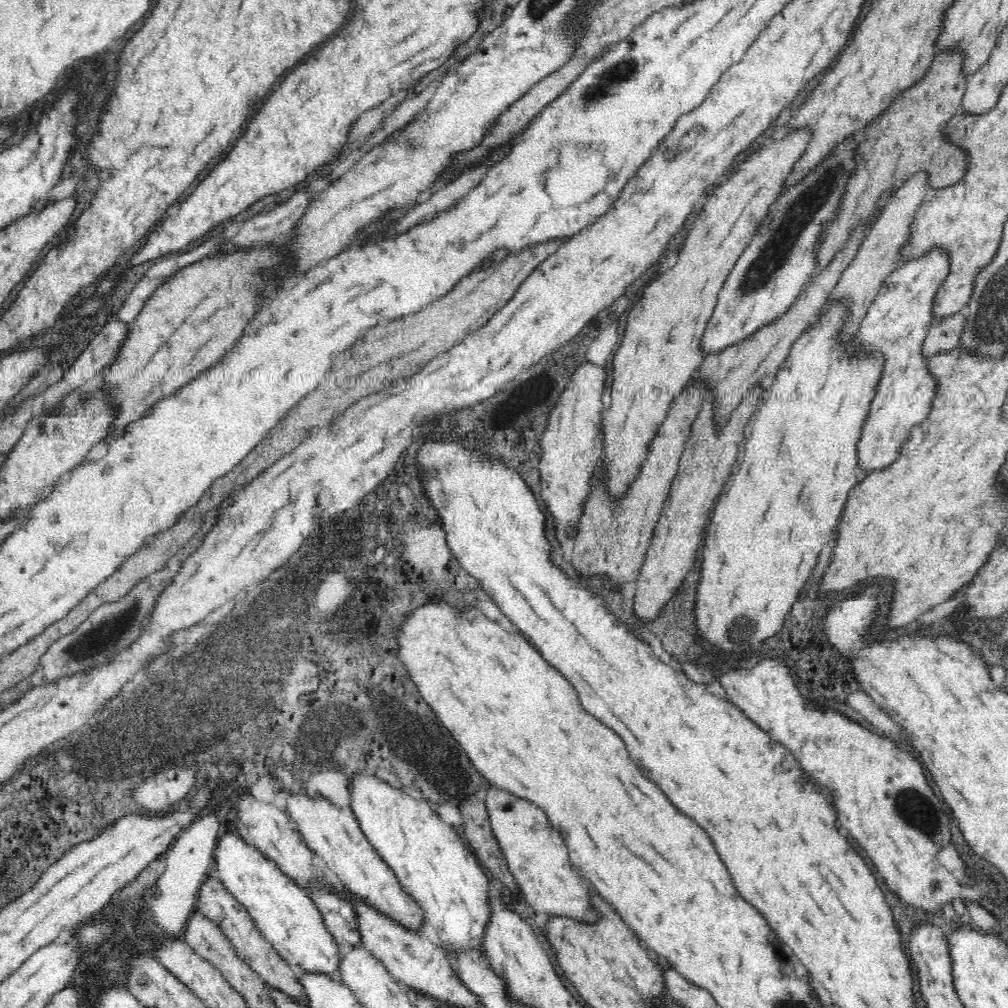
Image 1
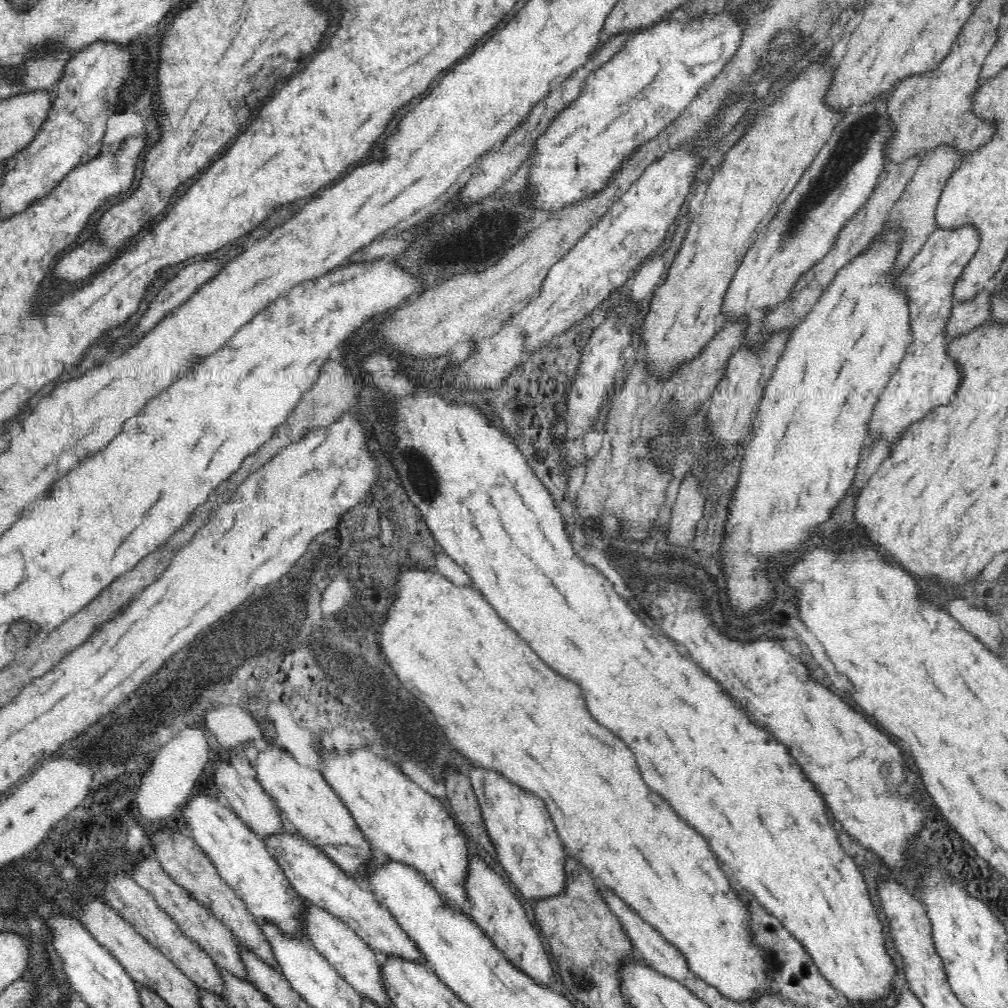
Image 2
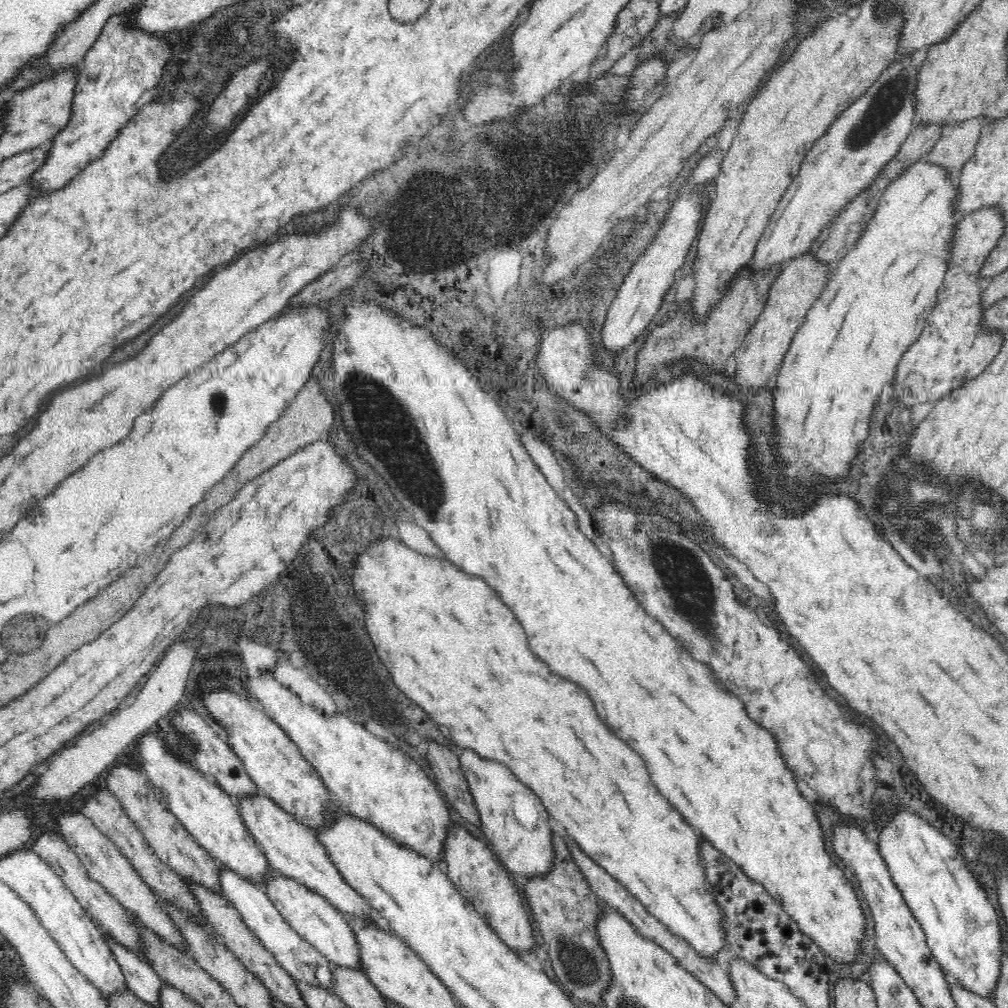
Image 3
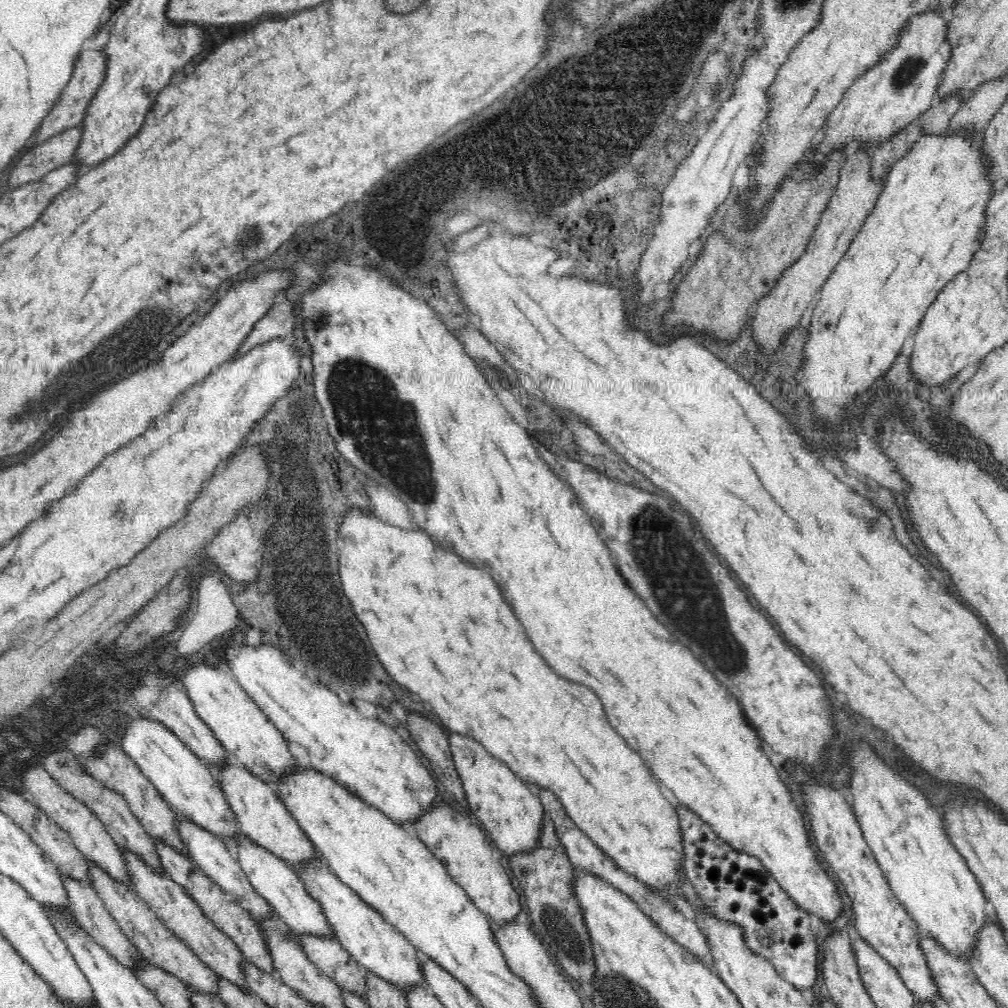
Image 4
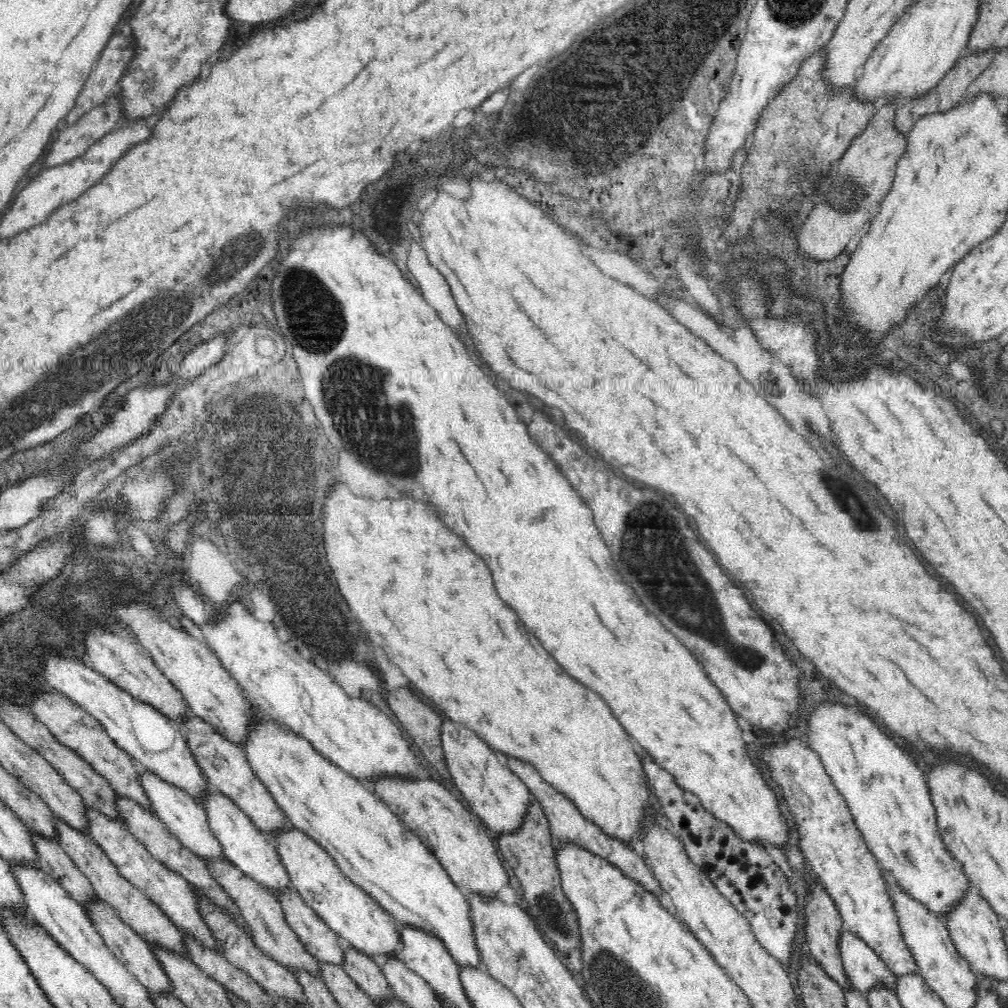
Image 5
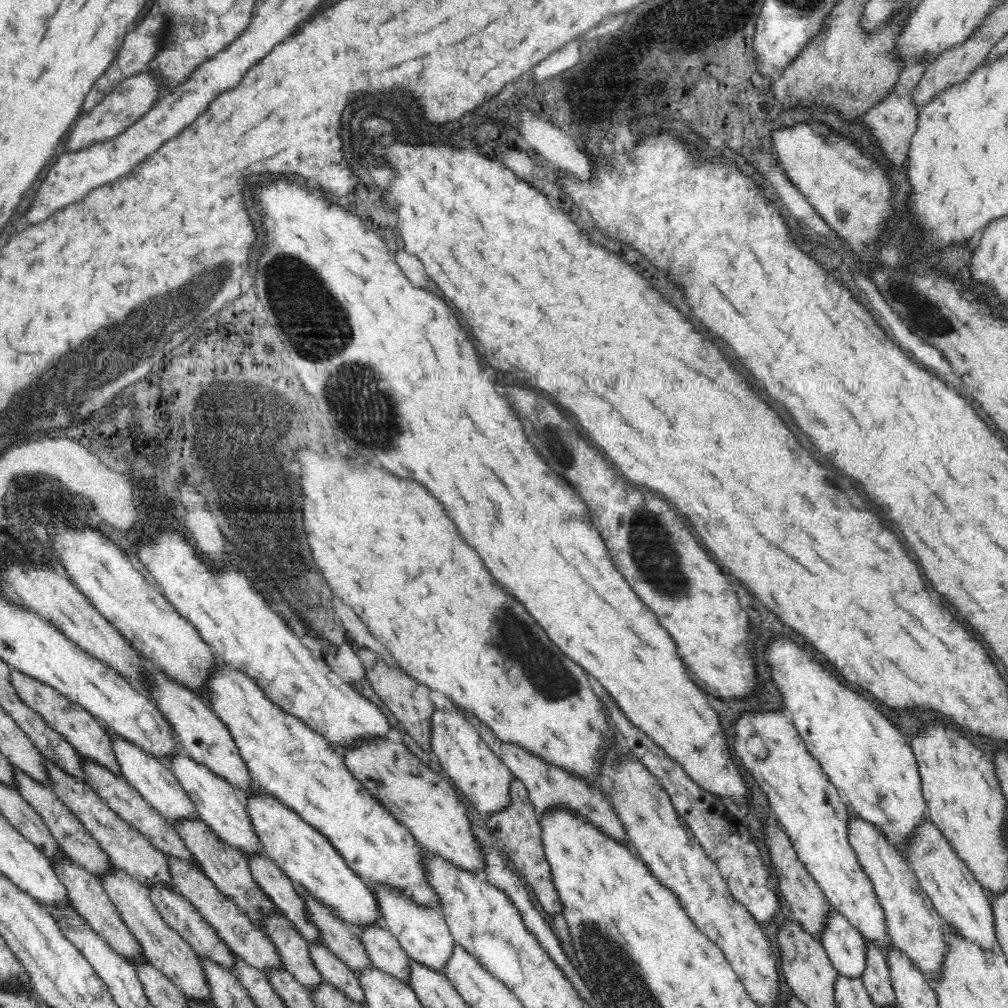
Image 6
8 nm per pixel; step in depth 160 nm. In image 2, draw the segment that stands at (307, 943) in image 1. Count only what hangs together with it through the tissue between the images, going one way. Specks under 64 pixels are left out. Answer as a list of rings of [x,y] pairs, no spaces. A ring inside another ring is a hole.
[[[204,793],[192,796],[181,811],[192,840],[212,861],[225,884],[246,904],[258,924],[276,927],[282,937],[308,942],[309,928],[305,917],[309,912],[309,904],[293,888],[284,869],[259,835],[250,831],[224,801]]]

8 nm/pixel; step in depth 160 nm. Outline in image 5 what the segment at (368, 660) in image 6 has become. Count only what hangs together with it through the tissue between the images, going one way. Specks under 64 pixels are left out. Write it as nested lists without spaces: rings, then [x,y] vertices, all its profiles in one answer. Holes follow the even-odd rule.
[[[381,680],[380,690],[388,691],[388,697],[385,698],[386,703],[396,715],[403,728],[406,729],[406,732],[410,734],[412,740],[414,740],[413,747],[419,752],[419,755],[432,764],[433,774],[439,778],[444,778],[444,780],[450,780],[450,769],[448,769],[448,765],[446,764],[442,748],[442,720],[438,714],[436,714],[434,709],[422,702],[422,699],[419,700],[408,687],[398,687],[388,690],[384,681]]]

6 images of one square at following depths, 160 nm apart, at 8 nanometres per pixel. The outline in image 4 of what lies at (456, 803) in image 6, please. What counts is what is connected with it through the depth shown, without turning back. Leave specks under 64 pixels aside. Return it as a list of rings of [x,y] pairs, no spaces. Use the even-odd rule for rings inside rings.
[[[445,801],[436,802],[436,806],[413,825],[418,838],[430,849],[433,855],[446,867],[448,874],[464,889],[472,903],[492,923],[494,927],[504,927],[519,922],[522,902],[516,889],[512,887],[504,866],[494,858],[494,848],[486,841],[486,835],[480,826]]]

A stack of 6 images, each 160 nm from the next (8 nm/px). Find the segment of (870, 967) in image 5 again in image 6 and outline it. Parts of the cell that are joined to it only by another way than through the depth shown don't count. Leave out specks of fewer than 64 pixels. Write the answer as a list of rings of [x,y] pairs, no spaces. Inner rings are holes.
[[[834,908],[822,937],[822,946],[839,976],[862,979],[869,948],[862,935],[844,917],[838,915]]]

